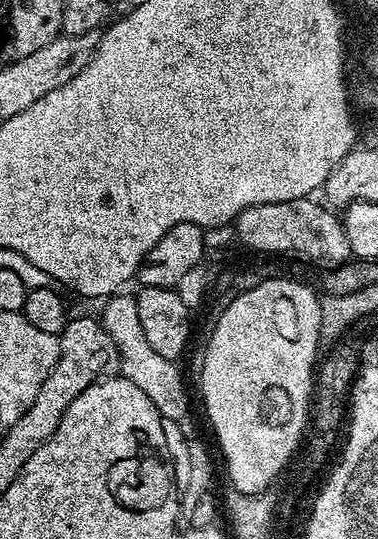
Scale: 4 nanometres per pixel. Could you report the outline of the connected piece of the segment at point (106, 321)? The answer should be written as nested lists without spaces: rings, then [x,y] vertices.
[[[119,292],[105,299],[103,306],[106,307],[103,308],[102,314],[100,313],[100,321],[103,328],[112,336],[112,342],[116,344],[117,359],[122,362],[121,373],[128,380],[132,380],[132,384],[136,384],[152,400],[152,404],[156,404],[167,423],[179,422],[182,425],[183,436],[190,441],[190,487],[187,490],[185,487],[184,502],[187,507],[194,507],[202,494],[211,489],[210,454],[206,451],[197,428],[190,423],[190,398],[186,395],[186,382],[178,371],[179,363],[175,359],[160,356],[160,352],[156,352],[156,348],[148,344],[148,336],[144,336],[144,324],[140,320],[137,297],[130,295],[129,298],[126,292]]]

